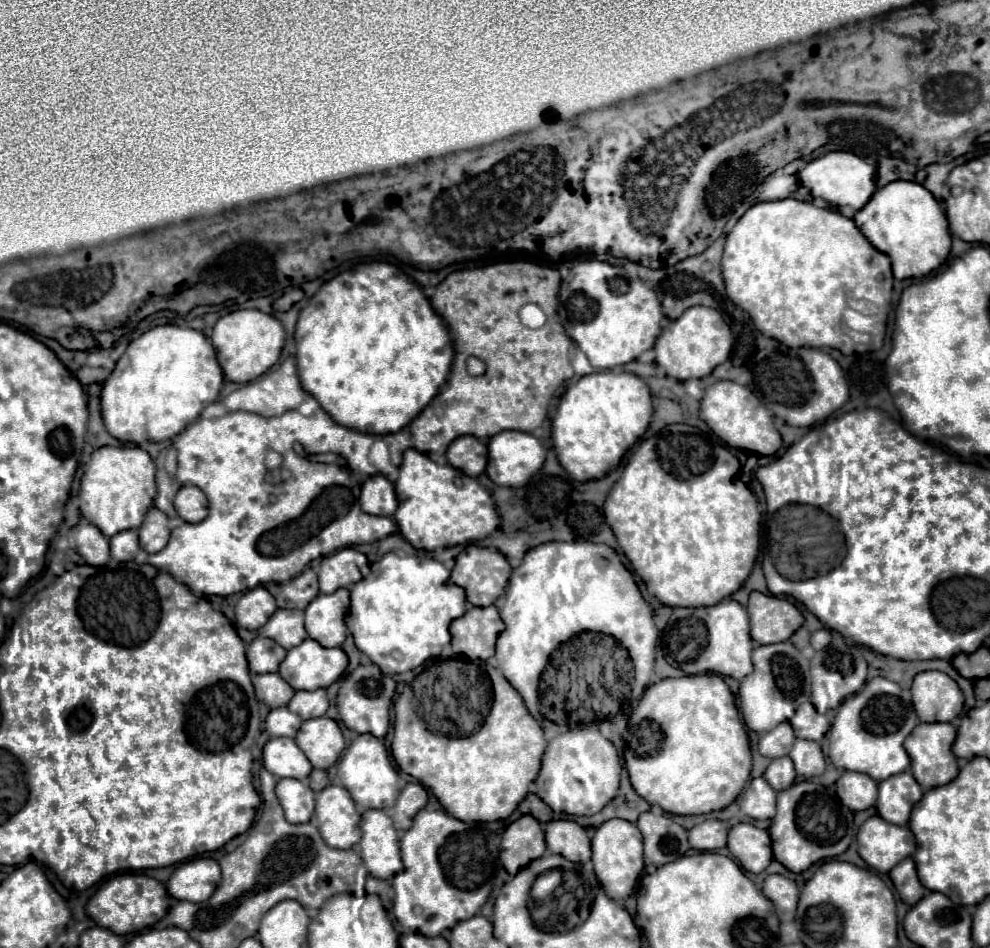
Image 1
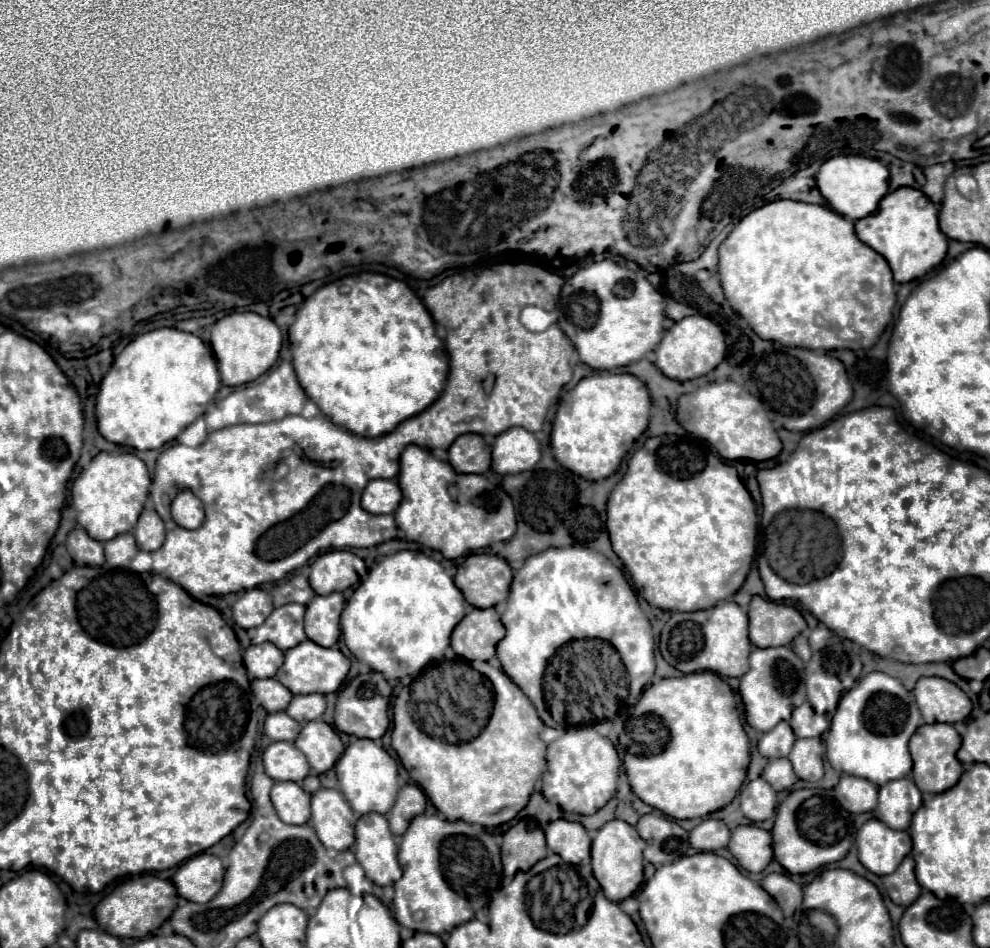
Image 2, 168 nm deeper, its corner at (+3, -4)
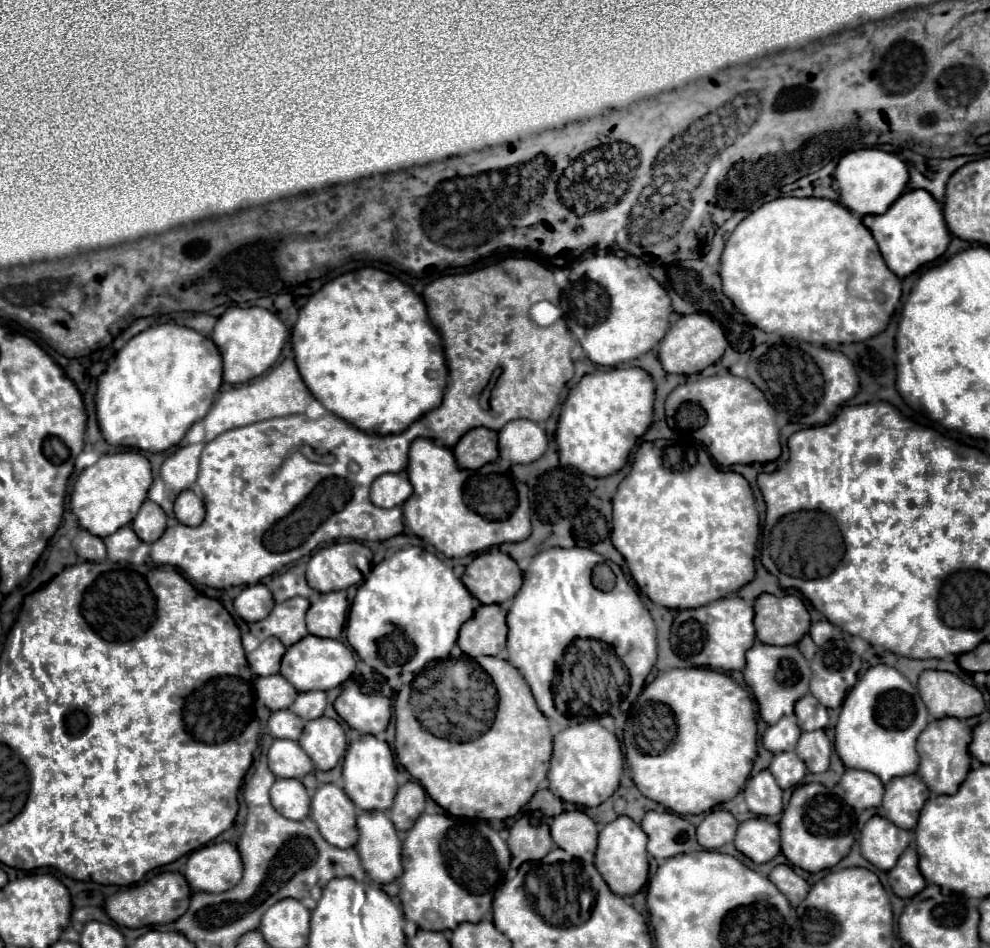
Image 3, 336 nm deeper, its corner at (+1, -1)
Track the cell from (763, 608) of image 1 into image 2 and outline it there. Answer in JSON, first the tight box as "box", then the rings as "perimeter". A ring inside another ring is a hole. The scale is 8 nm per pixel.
{"box":[749,596,807,648],"perimeter":[[[753,596],[749,604],[749,640],[757,648],[787,646],[805,628],[807,624],[795,608]]]}

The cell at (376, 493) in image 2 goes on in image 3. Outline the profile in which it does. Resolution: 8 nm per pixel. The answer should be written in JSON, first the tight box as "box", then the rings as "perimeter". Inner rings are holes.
{"box":[371,473,413,507],"perimeter":[[[385,473],[377,477],[371,485],[371,501],[377,507],[403,505],[411,493],[413,493],[413,487],[409,485],[409,479],[405,473]]]}

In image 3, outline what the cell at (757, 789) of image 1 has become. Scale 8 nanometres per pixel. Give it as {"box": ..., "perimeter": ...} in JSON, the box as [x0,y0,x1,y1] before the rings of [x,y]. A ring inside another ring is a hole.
{"box":[745,769,783,815],"perimeter":[[[765,769],[747,781],[745,801],[755,815],[777,815],[783,811],[783,789]]]}

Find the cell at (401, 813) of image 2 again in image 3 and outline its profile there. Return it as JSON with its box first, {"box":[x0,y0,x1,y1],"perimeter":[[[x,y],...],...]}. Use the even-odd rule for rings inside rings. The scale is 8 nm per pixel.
{"box":[389,781,425,831],"perimeter":[[[407,781],[399,787],[395,803],[389,811],[397,831],[407,831],[425,809],[425,789],[417,781]]]}

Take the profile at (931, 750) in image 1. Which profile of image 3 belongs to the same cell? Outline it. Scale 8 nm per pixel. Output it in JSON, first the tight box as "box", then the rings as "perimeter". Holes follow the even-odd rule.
{"box":[917,717,971,795],"perimeter":[[[955,717],[931,721],[923,729],[921,737],[917,739],[917,753],[921,757],[917,775],[925,781],[931,793],[937,793],[937,795],[957,793],[961,781],[965,781],[971,767],[971,755],[967,751],[969,741],[971,741],[971,729],[961,719],[955,719]]]}

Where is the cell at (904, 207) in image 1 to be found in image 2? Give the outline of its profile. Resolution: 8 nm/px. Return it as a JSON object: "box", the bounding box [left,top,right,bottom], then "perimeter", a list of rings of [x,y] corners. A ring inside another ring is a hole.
{"box":[855,188,949,282],"perimeter":[[[897,188],[881,198],[875,214],[855,220],[855,232],[863,244],[889,262],[895,282],[911,282],[940,266],[947,255],[949,238],[939,230],[937,216],[935,204],[931,204],[923,192],[915,188]]]}

